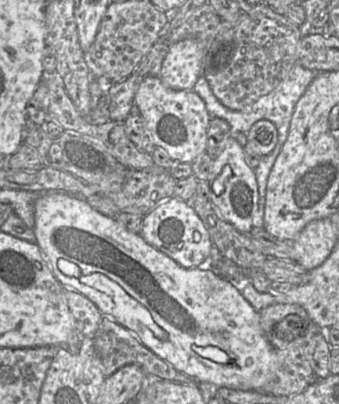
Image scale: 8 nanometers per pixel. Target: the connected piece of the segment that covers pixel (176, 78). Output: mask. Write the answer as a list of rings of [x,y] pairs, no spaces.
[[[187,38],[173,43],[162,63],[162,83],[173,90],[193,90],[202,76],[203,59],[203,44],[197,39]]]

